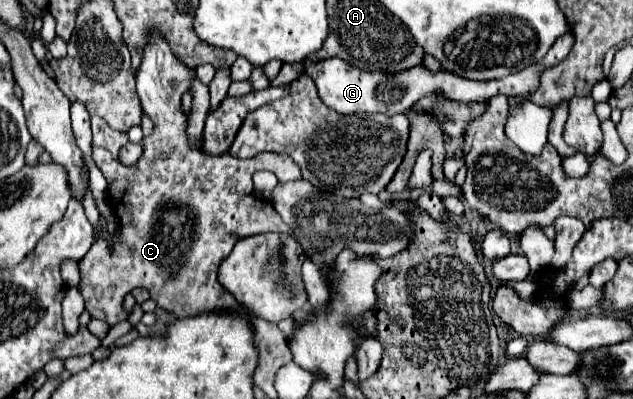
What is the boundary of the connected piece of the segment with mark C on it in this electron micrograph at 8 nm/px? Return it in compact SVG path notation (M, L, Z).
M152 28L148 42L144 46L140 68L136 70L136 92L142 102L142 110L150 112L150 118L154 122L154 132L142 140L144 152L140 160L126 170L118 170L118 162L112 160L112 154L108 150L94 148L94 160L108 180L108 192L110 192L108 202L118 218L122 242L114 240L114 252L108 252L108 244L104 240L98 240L88 250L88 254L78 262L80 268L78 290L86 300L86 310L90 312L90 316L104 320L108 326L114 326L128 318L128 312L124 310L122 304L124 296L130 294L134 288L146 288L152 300L158 304L158 308L176 314L176 318L190 318L202 312L234 310L238 302L218 282L220 262L232 252L234 244L240 238L266 234L266 232L292 234L292 230L280 220L274 208L270 208L270 202L254 194L252 174L256 170L270 170L278 176L280 182L288 182L302 178L300 166L290 156L284 154L262 152L256 158L242 160L230 154L210 156L202 148L190 146L186 138L186 116L180 112L180 98L188 90L192 76L194 70L180 64L176 56L170 52L170 46L164 40L164 36L160 36L160 32Z

